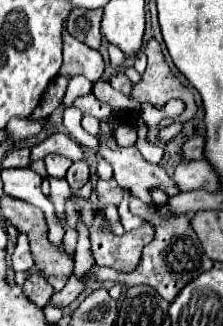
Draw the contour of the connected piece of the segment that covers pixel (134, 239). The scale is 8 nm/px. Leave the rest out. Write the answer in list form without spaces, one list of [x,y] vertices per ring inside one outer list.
[[[143,222],[137,230],[115,236],[109,230],[91,230],[91,252],[97,266],[109,266],[121,272],[133,272],[141,260],[141,250],[153,240],[153,224]]]

